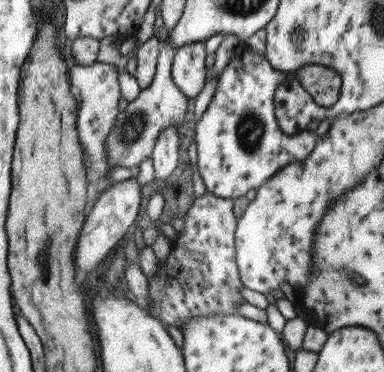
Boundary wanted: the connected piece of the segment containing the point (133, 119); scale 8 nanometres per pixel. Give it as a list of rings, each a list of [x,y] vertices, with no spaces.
[[[160,39],[160,51],[151,83],[146,88],[140,89],[138,96],[127,102],[126,108],[122,112],[118,112],[114,127],[108,133],[105,144],[107,146],[106,160],[111,168],[124,167],[135,171],[142,160],[150,157],[158,135],[164,129],[168,129],[170,125],[181,125],[188,106],[188,99],[182,96],[171,79],[171,62],[174,53],[175,49],[171,47],[171,44]]]

